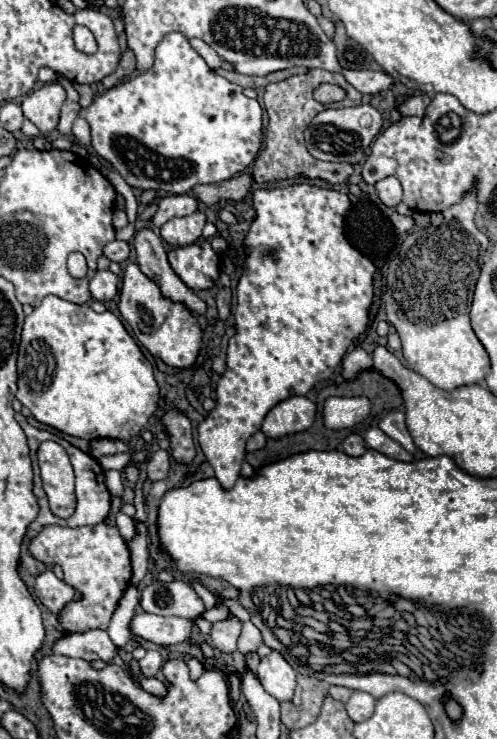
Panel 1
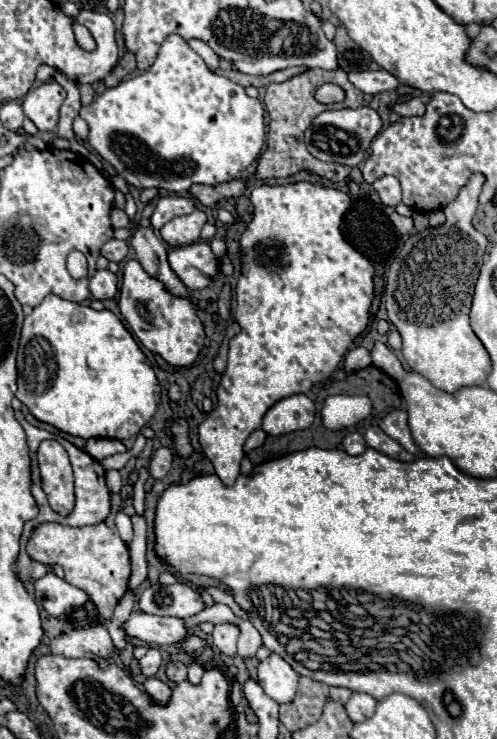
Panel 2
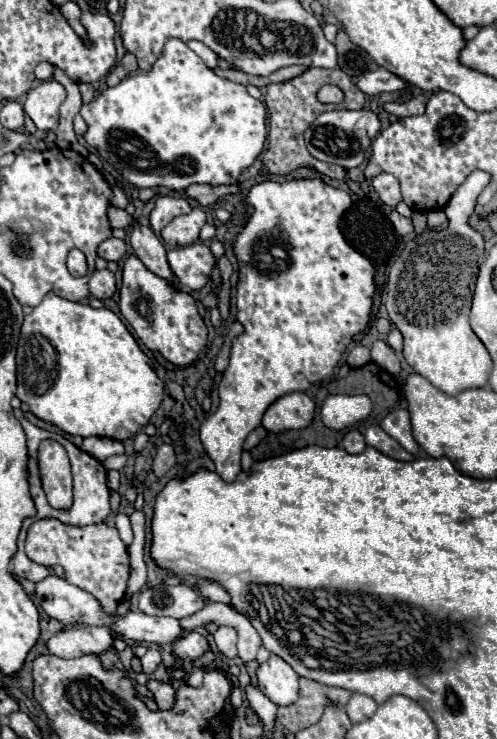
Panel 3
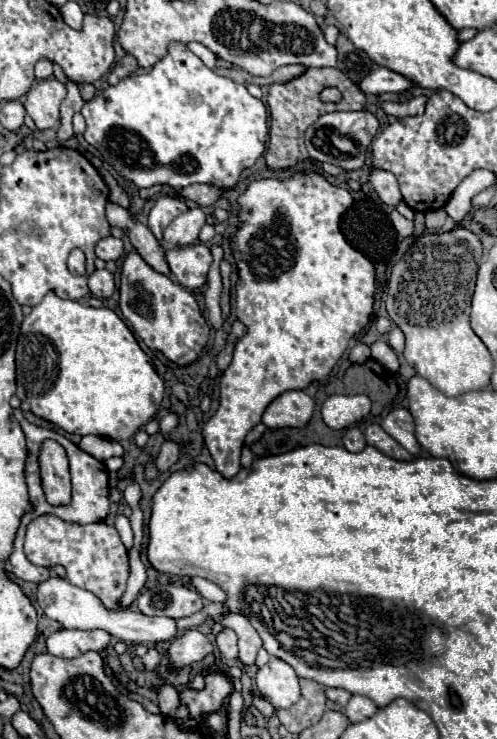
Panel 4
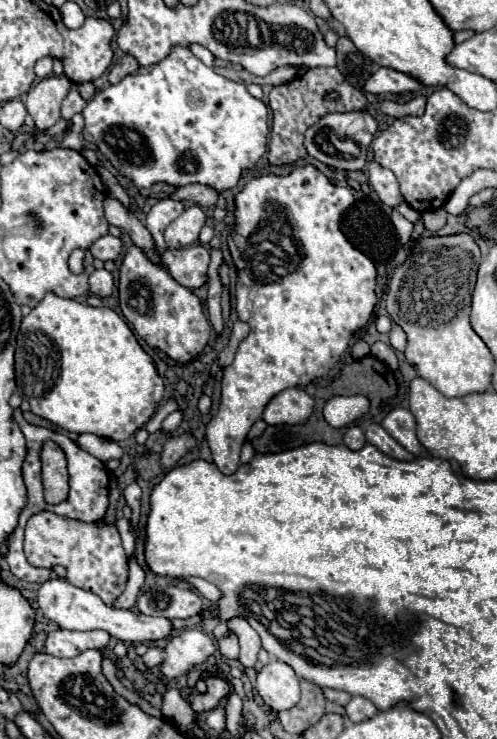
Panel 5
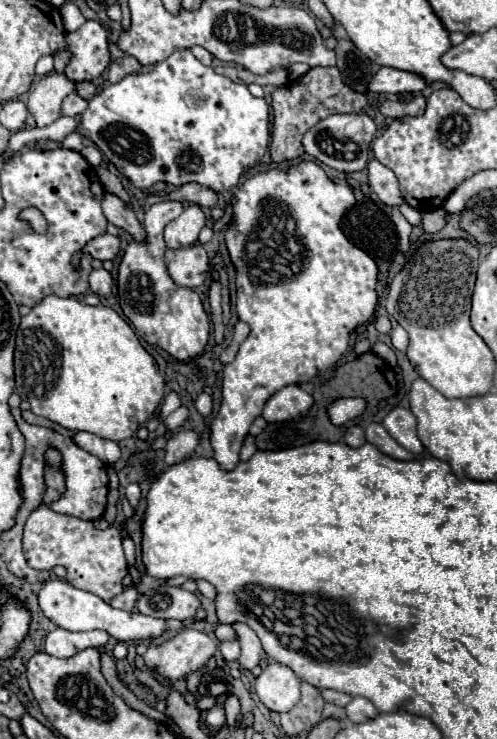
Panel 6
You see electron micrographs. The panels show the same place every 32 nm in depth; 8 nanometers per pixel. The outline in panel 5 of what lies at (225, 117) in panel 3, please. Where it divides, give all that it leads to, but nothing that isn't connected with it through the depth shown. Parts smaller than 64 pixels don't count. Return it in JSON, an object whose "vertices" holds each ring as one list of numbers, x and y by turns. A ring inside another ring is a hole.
{"vertices":[[176,46,170,56,154,64,148,72,138,72,112,84,88,102,82,112,82,136,94,144,112,166,134,182,136,188,150,188,156,182,166,182,176,188,198,182,218,192,238,184,242,170,254,168,268,146,268,108,264,100,254,98,244,84,232,82,212,68,204,66,190,48]]}

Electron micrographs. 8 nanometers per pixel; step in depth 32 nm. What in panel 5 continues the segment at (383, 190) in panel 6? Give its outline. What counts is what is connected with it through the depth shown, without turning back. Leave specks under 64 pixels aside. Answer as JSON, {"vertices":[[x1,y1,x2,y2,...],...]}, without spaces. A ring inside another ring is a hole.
{"vertices":[[370,162,368,166,368,182,378,194,378,198,388,204,388,206,398,206,404,202,400,190,398,190,398,180,392,170,380,166,378,162]]}

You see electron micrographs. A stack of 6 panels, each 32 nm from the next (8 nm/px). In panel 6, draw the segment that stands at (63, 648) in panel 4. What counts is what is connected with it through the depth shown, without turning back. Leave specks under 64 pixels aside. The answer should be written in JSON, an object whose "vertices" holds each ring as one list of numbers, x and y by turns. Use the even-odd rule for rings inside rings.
{"vertices":[[56,628,46,636,46,652,56,658,70,658,84,648,102,648,108,642,108,632,90,630,90,632,70,632]]}

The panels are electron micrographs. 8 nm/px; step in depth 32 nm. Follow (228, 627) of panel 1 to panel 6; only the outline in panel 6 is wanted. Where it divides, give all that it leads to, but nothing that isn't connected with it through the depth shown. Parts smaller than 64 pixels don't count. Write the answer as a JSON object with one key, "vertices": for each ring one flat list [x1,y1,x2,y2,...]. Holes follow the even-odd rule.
{"vertices":[[220,642,220,652,226,662,232,662,232,660,238,660,240,646,238,646,238,642]]}

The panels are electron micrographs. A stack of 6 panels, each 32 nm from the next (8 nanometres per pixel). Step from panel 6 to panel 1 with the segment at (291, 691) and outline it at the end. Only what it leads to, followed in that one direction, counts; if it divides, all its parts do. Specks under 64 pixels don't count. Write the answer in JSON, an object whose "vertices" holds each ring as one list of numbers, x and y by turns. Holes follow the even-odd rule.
{"vertices":[[270,652,266,658,260,660,258,680,264,690,278,702,288,702,294,696,296,676,298,672,292,670,292,666,278,652]]}

